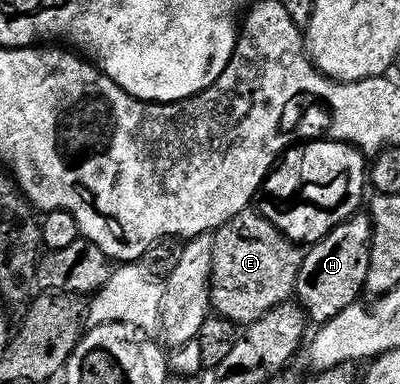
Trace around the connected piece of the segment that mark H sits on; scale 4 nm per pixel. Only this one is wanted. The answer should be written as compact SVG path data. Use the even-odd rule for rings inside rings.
M360 212L341 223L307 251L296 280L296 299L310 321L317 326L334 320L355 304L366 289L372 252L373 224L370 215Z

